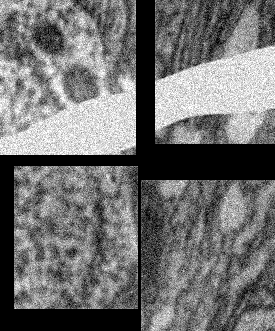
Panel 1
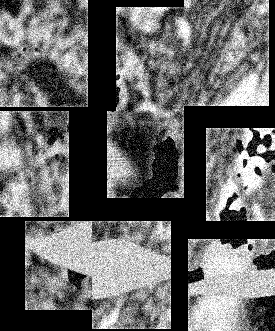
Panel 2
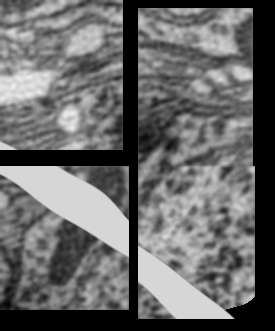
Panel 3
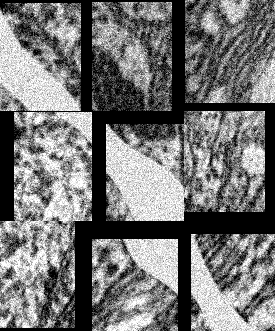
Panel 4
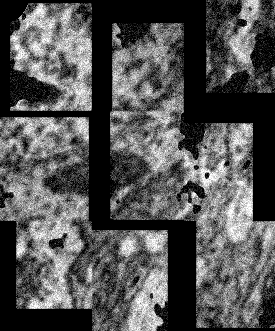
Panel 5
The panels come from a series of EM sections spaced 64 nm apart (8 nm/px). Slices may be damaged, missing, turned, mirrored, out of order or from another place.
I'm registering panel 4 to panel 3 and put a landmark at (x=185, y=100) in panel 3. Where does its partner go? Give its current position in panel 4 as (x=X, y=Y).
(x=133, y=281)

